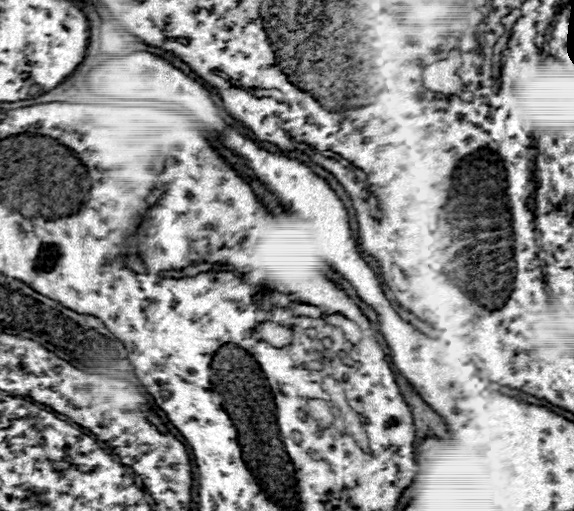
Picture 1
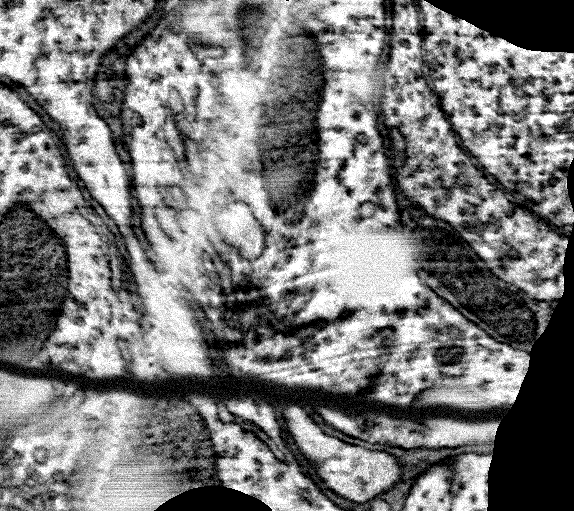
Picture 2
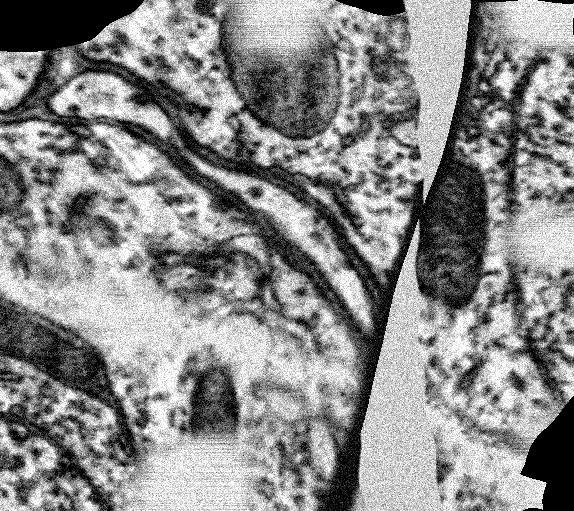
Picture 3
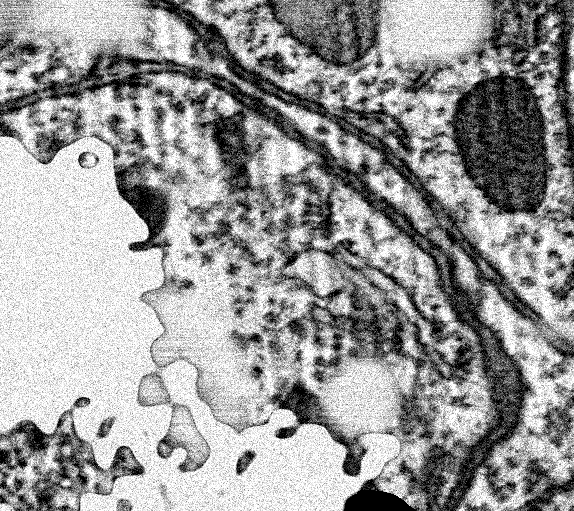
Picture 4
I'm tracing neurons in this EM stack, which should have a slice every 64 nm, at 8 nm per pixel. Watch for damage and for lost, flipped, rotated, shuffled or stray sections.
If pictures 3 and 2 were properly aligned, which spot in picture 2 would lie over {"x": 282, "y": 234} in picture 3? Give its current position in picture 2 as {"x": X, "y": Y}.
{"x": 197, "y": 348}

